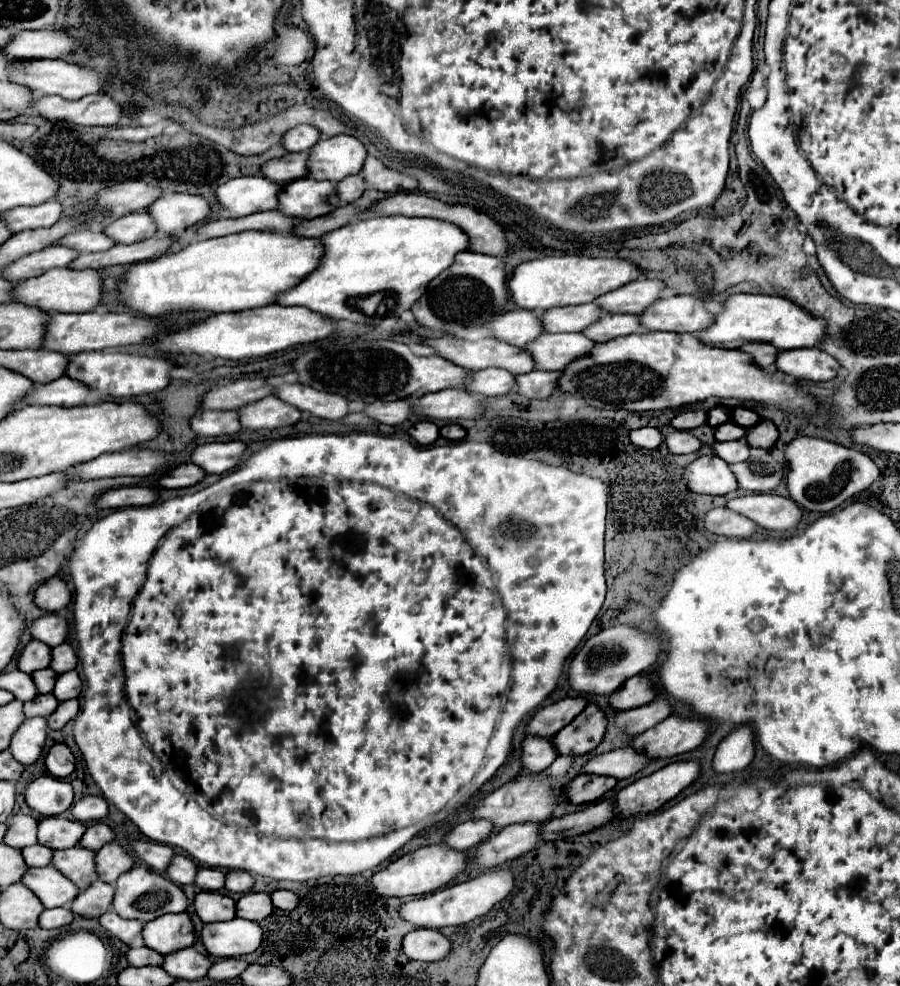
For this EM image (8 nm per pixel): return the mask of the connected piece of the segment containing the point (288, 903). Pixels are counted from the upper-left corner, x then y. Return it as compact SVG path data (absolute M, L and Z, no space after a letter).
M278 889L270 897L272 897L272 905L278 907L278 909L290 911L290 909L294 909L298 905L298 897L292 891L286 891L286 889Z

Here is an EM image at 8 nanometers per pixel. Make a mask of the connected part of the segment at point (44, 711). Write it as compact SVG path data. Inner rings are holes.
M52 693L46 695L36 695L30 699L30 703L24 703L24 715L26 717L48 717L52 711L58 707L58 701L54 699Z

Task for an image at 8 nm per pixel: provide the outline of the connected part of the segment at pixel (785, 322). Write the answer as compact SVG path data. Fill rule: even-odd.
M736 293L724 301L724 309L716 315L714 323L706 331L698 331L696 337L714 347L740 349L742 343L748 341L764 341L780 351L798 349L798 347L814 347L822 343L826 335L826 321L808 315L804 309L798 309L796 303L784 297L770 295L752 295L752 293Z

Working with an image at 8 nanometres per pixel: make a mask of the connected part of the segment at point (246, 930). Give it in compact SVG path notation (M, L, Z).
M234 917L224 923L206 923L200 939L212 957L240 957L260 947L262 929L254 921Z

